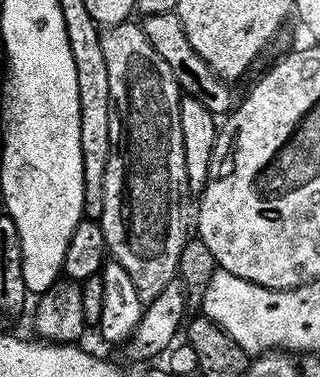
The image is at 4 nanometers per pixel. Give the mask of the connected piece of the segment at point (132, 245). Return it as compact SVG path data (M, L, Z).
M129 19L121 25L109 25L100 34L102 45L102 56L106 59L106 79L110 83L110 95L108 96L108 114L110 115L110 151L108 152L108 162L106 163L106 183L104 184L104 206L102 215L98 218L102 227L102 235L106 235L108 252L111 260L117 261L122 267L126 267L126 275L130 275L134 287L138 287L138 295L147 303L155 299L164 288L166 283L177 280L180 268L180 256L182 247L190 240L190 205L188 209L187 201L190 199L188 189L186 159L184 158L182 139L182 119L180 118L180 99L182 90L179 83L174 79L170 67L166 67L166 59L154 51L150 44L150 39L146 39L143 24Z

